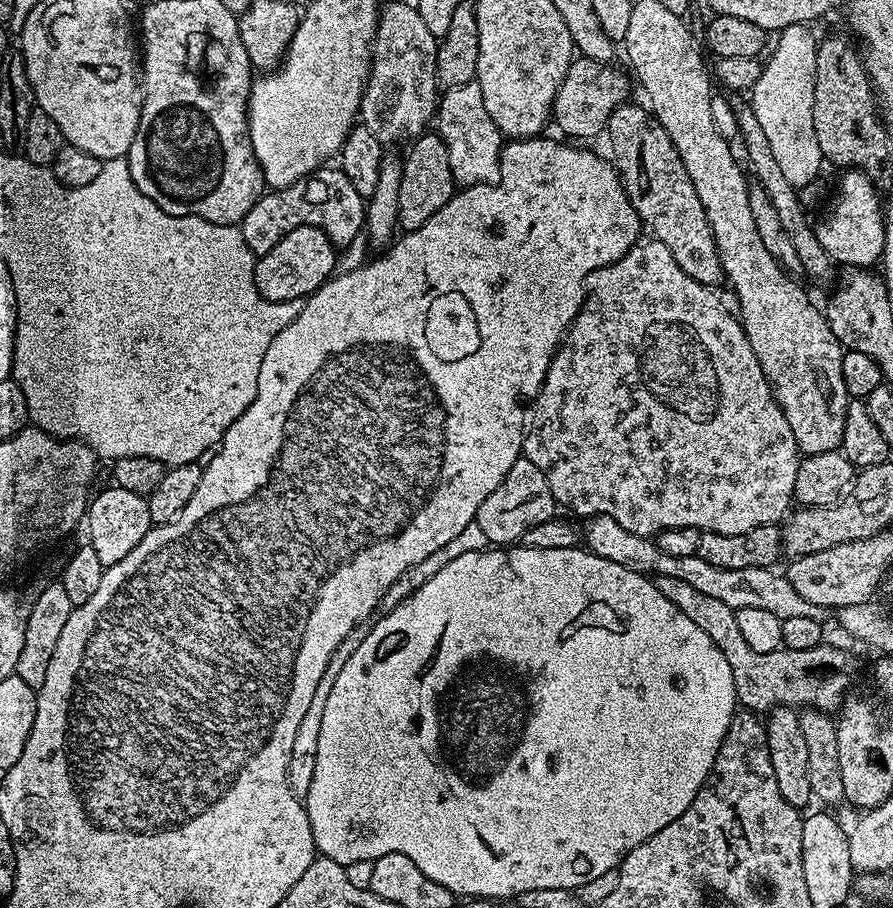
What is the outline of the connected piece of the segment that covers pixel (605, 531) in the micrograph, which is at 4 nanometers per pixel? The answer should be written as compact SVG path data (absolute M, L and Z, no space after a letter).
M593 516L587 521L588 524L582 528L582 536L586 541L588 551L595 552L597 556L606 558L610 562L618 562L618 566L626 566L630 570L640 572L643 576L655 578L665 576L666 578L682 578L682 582L686 582L689 586L695 586L701 594L707 594L709 598L715 598L717 602L726 602L726 606L731 608L757 608L758 610L770 610L770 614L774 614L779 620L786 618L802 618L803 616L819 617L822 610L818 606L814 606L810 602L806 602L806 598L802 598L802 594L798 594L798 590L794 590L794 586L790 586L787 575L776 573L772 568L743 568L742 570L726 570L722 566L710 566L710 562L706 562L701 556L675 556L674 554L666 554L659 546L655 539L639 536L630 530L626 530L622 526L618 526L618 522L614 522L614 518L609 516Z

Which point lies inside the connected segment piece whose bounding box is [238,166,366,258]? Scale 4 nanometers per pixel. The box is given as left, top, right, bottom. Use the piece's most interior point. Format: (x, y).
(324, 199)

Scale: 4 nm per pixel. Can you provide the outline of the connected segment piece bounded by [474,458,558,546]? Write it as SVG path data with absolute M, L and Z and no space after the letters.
M521 458L514 462L514 466L510 466L510 474L506 474L498 490L494 490L494 494L490 494L490 498L486 498L486 502L478 506L474 522L482 526L489 545L512 546L534 526L553 519L557 515L556 511L557 502L552 497L552 491L542 470L538 470L534 462Z

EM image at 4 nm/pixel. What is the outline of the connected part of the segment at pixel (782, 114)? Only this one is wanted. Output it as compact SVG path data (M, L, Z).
M791 24L775 37L772 57L766 60L758 82L750 89L750 103L762 131L766 134L766 142L770 142L770 151L774 154L782 174L791 184L803 186L821 175L822 157L818 138L814 134L814 86L816 85L816 45L817 37L812 37L811 27L802 24Z

